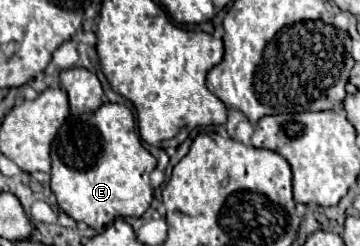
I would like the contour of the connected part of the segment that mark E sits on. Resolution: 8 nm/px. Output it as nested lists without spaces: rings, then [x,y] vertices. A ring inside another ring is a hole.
[[[104,103],[94,113],[68,117],[60,127],[52,143],[52,193],[58,207],[74,221],[84,221],[92,229],[100,229],[116,217],[142,217],[152,203],[150,173],[156,169],[156,159],[142,145],[140,135],[134,127],[134,115],[126,105]]]

